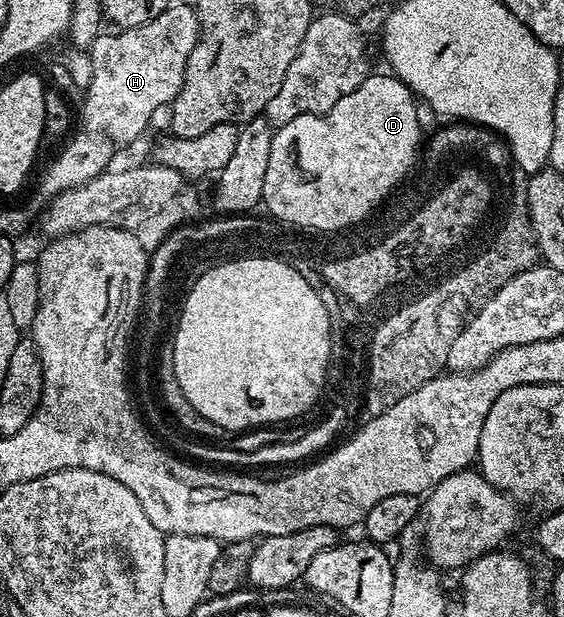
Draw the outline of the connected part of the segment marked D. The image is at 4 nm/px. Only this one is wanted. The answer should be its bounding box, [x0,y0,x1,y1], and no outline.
[262,72,422,229]

